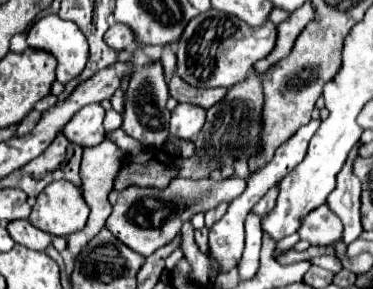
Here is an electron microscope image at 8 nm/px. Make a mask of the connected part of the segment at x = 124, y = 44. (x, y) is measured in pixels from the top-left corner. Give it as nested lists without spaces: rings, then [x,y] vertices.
[[[114,24],[106,30],[104,34],[104,42],[116,52],[130,52],[134,48],[134,36],[130,36],[130,28],[126,28],[126,24]]]

